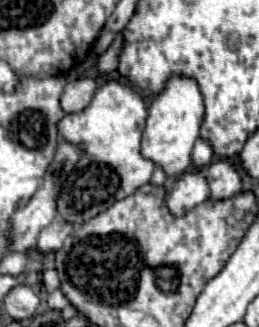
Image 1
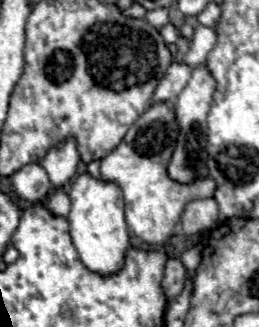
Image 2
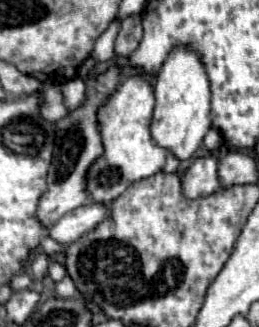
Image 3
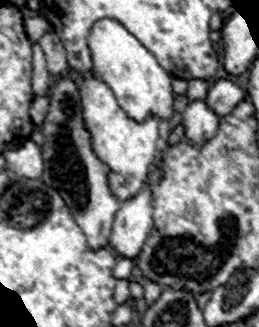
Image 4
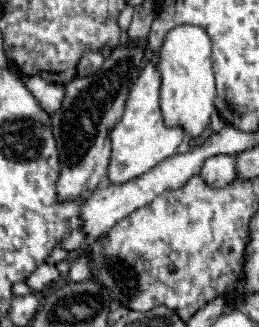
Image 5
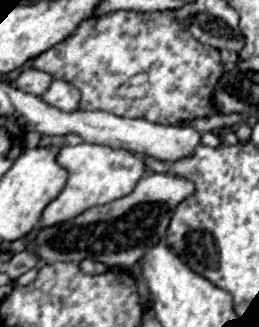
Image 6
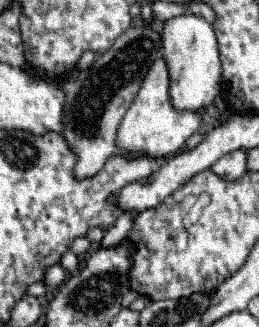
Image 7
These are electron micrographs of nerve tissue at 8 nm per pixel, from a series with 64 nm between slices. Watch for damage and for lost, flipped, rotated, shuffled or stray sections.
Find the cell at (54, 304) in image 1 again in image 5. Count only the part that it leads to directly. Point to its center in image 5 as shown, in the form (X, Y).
(80, 271)

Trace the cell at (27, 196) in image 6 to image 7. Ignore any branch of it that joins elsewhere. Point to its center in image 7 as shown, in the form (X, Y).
(190, 50)

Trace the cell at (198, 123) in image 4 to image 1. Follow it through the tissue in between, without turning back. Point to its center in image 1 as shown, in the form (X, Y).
(191, 190)

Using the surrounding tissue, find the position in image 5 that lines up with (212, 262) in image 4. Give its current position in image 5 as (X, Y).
(137, 292)

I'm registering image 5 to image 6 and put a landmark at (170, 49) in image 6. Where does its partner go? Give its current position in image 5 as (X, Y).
(175, 276)

